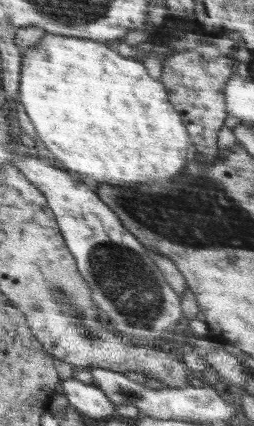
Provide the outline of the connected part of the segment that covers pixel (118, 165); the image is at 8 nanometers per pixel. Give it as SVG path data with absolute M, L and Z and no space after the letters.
M46 32L42 42L37 47L31 48L22 54L20 84L18 94L25 108L25 112L33 126L37 135L45 144L45 148L49 149L52 158L59 160L65 164L65 168L91 176L97 182L105 182L105 184L127 184L127 186L135 186L135 184L151 184L151 182L159 182L159 184L169 184L173 182L173 178L183 174L183 168L187 166L187 154L189 154L189 134L185 130L185 124L181 119L181 114L175 110L172 104L167 100L167 90L161 80L153 80L151 76L147 76L143 63L135 62L132 58L120 56L115 48L109 48L105 43L100 41L89 40L85 38L75 38L73 36L59 36L51 32Z

